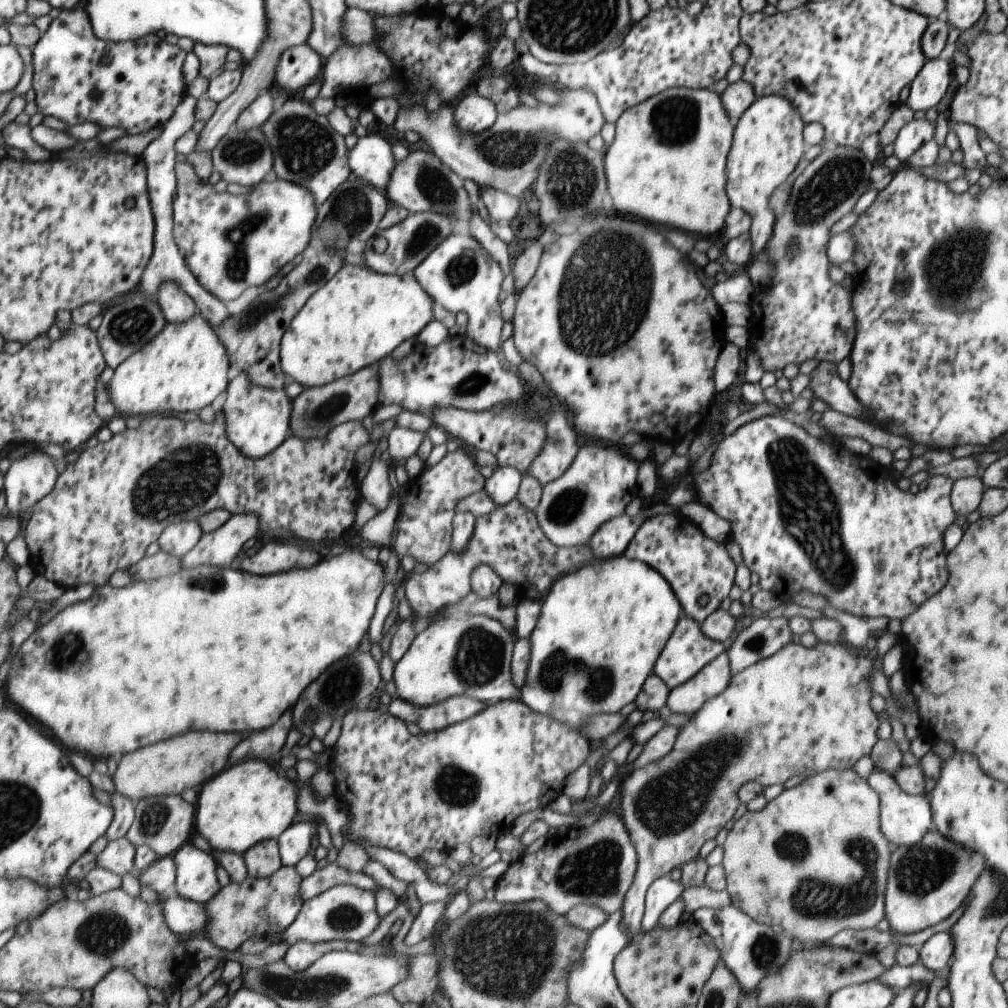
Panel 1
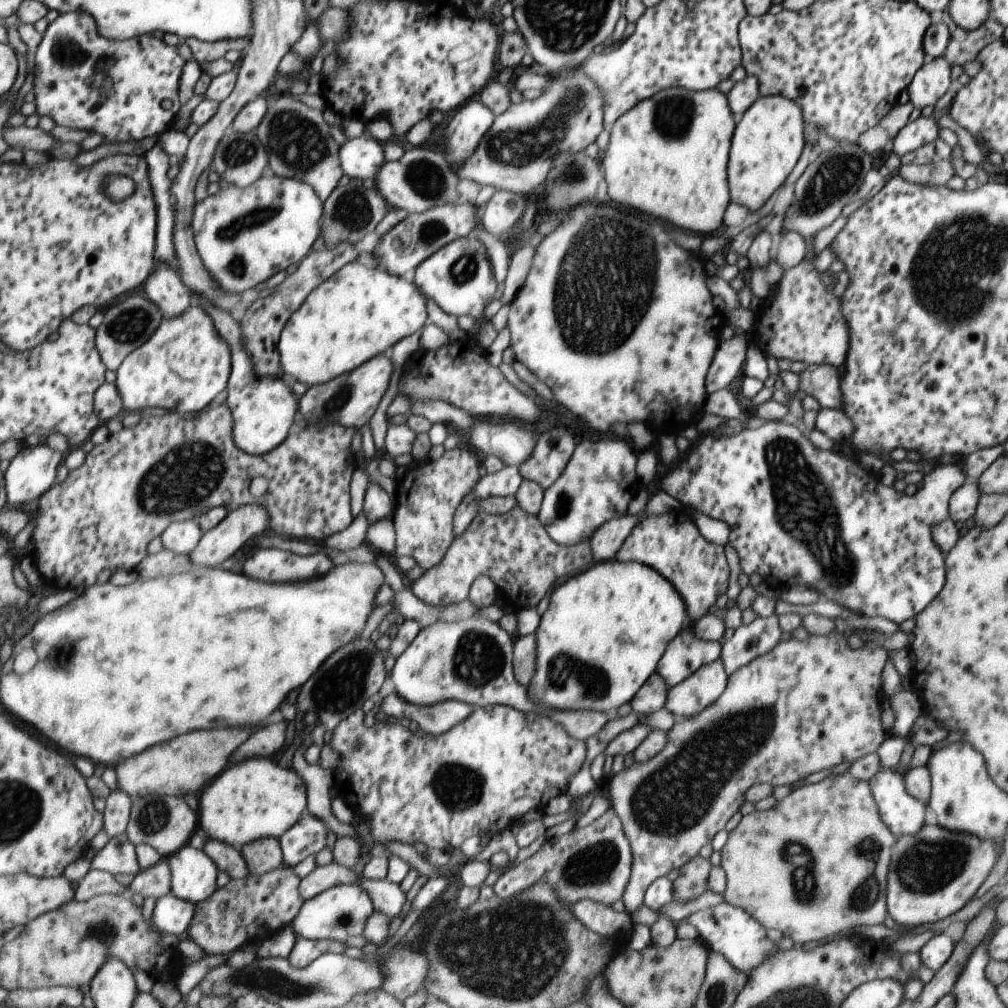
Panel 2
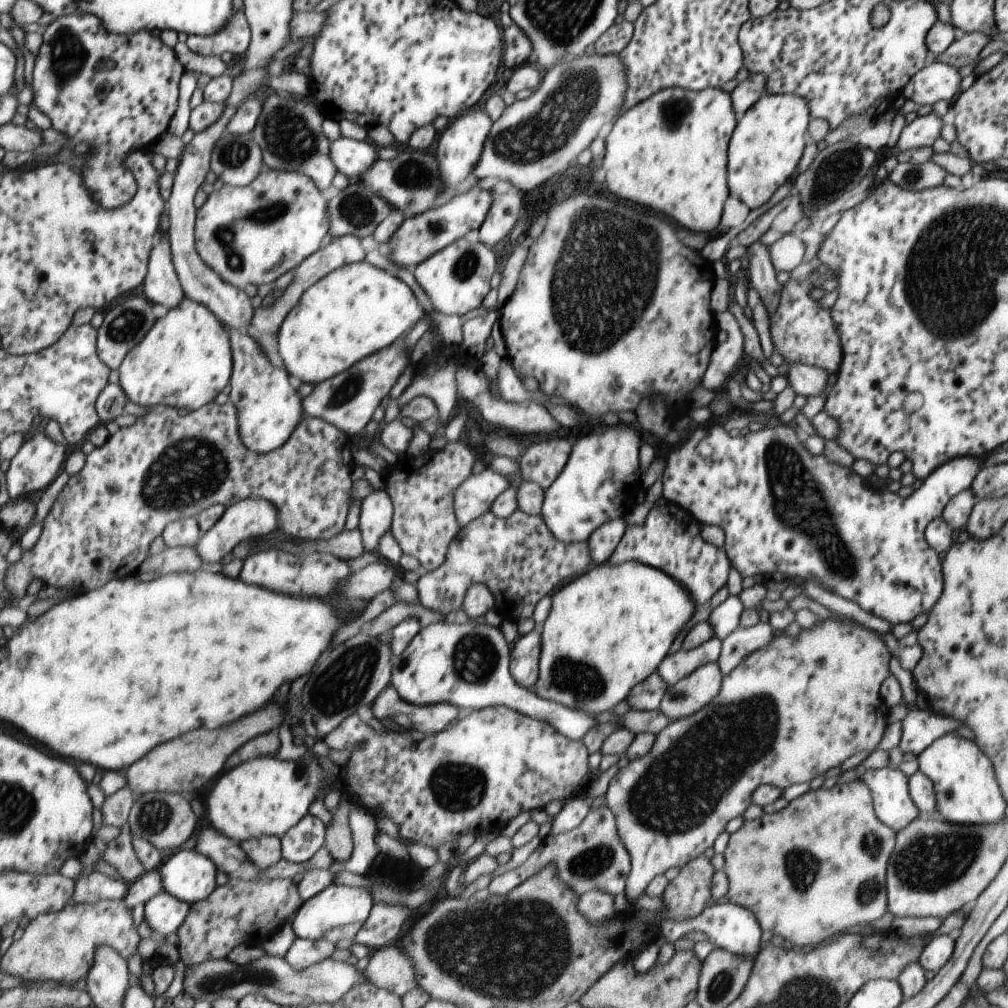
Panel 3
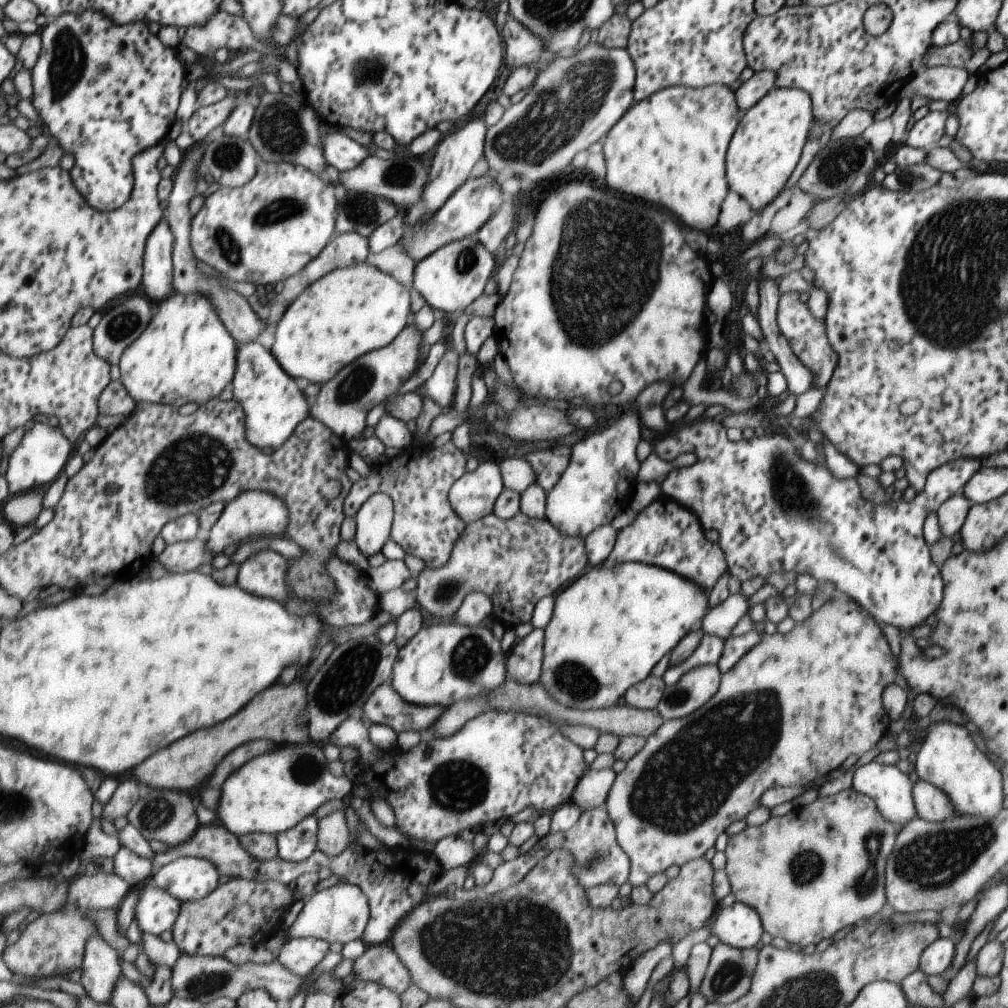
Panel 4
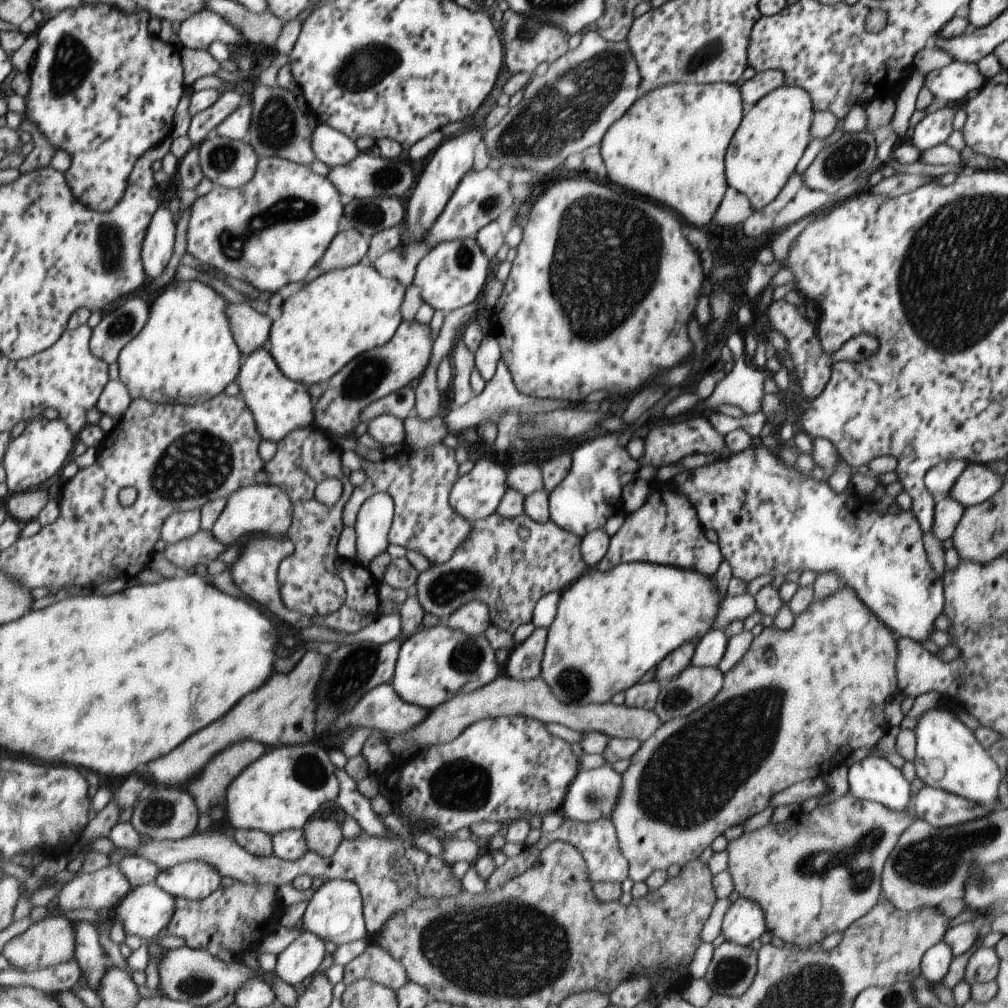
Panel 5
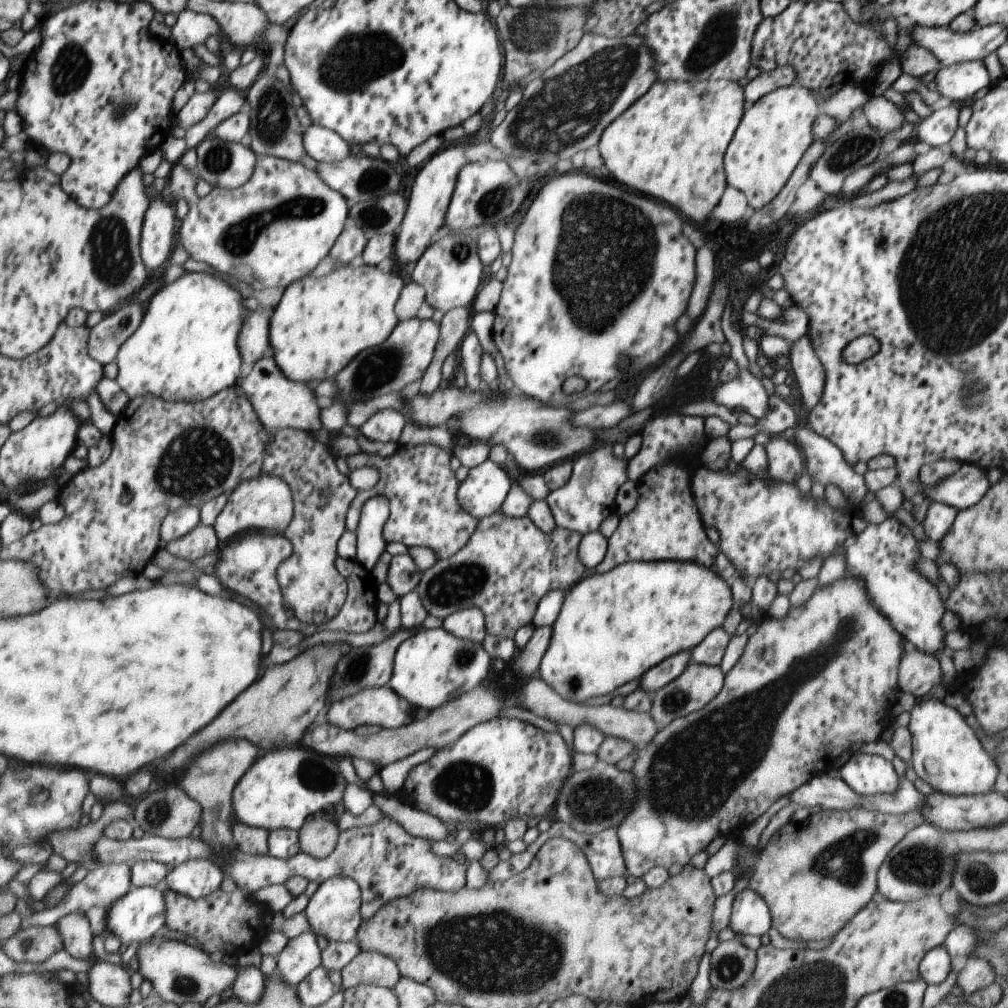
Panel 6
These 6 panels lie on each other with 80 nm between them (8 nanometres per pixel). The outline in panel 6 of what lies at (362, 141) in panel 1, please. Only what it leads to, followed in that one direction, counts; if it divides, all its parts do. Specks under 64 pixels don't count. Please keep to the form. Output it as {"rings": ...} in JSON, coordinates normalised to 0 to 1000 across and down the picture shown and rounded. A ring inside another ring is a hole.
{"rings":[[[309,123],[301,133],[301,141],[305,154],[316,162],[340,161],[347,153],[344,139],[338,137],[332,129],[320,125]]]}

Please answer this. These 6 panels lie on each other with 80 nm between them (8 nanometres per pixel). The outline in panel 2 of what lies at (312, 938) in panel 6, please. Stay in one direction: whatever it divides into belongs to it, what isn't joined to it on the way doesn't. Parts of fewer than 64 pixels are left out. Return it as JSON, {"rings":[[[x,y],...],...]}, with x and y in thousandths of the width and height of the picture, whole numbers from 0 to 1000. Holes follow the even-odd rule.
{"rings":[[[299,930],[294,932],[286,950],[293,960],[303,960],[322,945],[338,946],[342,944],[342,940],[342,937],[335,933],[311,933]]]}

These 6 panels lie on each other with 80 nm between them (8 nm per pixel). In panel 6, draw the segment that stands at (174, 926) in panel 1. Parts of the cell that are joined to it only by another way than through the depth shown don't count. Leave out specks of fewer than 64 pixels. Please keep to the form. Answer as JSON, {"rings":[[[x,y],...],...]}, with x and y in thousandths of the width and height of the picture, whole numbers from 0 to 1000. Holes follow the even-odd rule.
{"rings":[[[132,880],[120,893],[114,895],[106,913],[107,926],[114,927],[123,938],[142,937],[159,927],[166,917],[166,895],[161,880]]]}

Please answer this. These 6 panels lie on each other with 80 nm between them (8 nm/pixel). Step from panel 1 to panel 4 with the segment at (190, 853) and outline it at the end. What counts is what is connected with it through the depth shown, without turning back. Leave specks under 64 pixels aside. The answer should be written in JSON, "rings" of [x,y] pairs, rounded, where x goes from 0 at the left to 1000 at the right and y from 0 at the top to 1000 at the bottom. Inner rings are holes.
{"rings":[[[182,850],[155,865],[149,874],[180,895],[204,892],[218,878],[219,865],[208,853]]]}

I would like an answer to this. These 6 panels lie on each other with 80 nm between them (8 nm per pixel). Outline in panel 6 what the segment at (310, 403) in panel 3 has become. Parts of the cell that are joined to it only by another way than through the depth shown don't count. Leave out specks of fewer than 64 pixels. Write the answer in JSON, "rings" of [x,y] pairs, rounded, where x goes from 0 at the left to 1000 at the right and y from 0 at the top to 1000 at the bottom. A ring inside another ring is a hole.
{"rings":[[[414,314],[396,318],[382,340],[359,348],[344,361],[332,376],[336,393],[328,395],[328,402],[318,407],[318,419],[325,428],[335,428],[344,422],[344,401],[362,399],[376,393],[396,389],[402,381],[416,377],[430,359],[438,326],[430,317],[416,317]]]}

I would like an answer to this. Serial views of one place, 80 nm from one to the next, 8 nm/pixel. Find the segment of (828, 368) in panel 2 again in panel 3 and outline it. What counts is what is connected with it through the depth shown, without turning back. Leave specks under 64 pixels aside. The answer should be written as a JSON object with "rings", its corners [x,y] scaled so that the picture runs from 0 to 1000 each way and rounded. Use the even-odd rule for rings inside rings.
{"rings":[[[785,360],[779,375],[789,392],[801,394],[813,391],[816,387],[821,372],[820,368],[811,364]]]}

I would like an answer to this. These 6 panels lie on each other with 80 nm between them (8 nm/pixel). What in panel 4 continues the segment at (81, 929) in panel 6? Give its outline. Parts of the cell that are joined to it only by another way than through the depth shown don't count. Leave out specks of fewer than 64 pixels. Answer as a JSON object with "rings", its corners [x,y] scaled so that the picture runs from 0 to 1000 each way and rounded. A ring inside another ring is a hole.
{"rings":[[[96,926],[85,935],[80,960],[80,975],[87,986],[99,995],[112,996],[113,982],[121,967],[118,946]]]}

